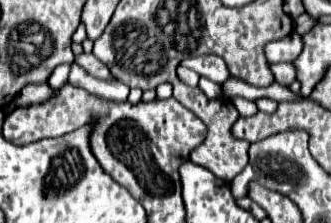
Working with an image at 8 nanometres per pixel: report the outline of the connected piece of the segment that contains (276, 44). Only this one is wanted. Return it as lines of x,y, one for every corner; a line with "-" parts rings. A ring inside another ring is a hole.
291,33
279,41
271,41
265,47
265,57
270,64
279,63
279,61
293,61
299,51
301,51
301,35
299,33

